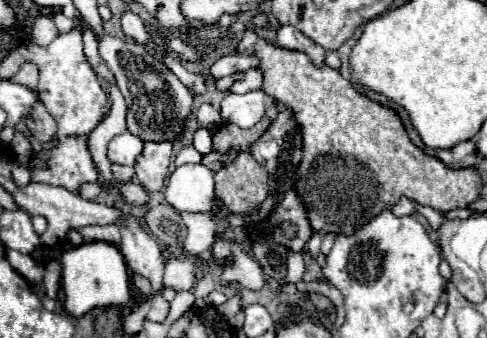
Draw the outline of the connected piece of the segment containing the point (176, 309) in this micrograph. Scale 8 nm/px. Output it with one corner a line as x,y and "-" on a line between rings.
180,291
176,295
176,299
170,303
170,317
174,315
174,321
180,319
190,307
193,307
195,303
195,297
192,291

